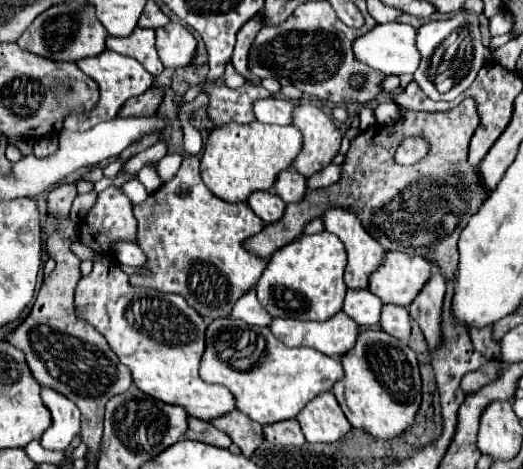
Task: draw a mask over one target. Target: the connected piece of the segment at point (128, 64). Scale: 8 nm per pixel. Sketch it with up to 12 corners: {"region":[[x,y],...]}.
{"region":[[104,51],[80,59],[100,87],[90,113],[66,117],[66,131],[118,117],[154,83],[132,57]]}

